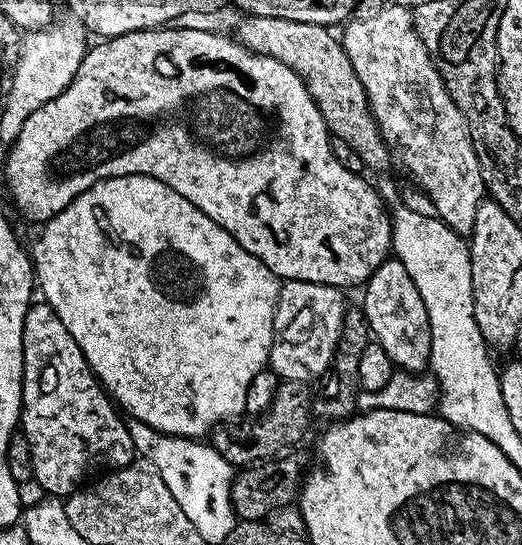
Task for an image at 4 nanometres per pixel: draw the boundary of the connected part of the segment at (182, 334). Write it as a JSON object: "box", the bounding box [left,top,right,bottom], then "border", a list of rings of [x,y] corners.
{"box":[31,176,281,438],"border":[[[112,176],[109,180],[104,181],[100,186],[94,187],[91,192],[93,196],[93,205],[89,208],[89,224],[85,224],[81,228],[81,233],[78,234],[77,240],[81,245],[78,248],[65,248],[65,244],[61,241],[61,236],[65,236],[69,232],[69,228],[65,224],[60,224],[60,219],[54,218],[48,221],[49,240],[45,240],[41,244],[42,252],[33,252],[31,259],[35,265],[35,280],[39,285],[39,292],[43,295],[44,303],[50,304],[55,310],[55,314],[59,314],[59,322],[63,322],[63,326],[67,326],[67,330],[71,334],[71,338],[75,338],[75,342],[79,346],[79,350],[83,350],[83,354],[87,358],[89,368],[93,371],[93,375],[100,380],[102,387],[106,393],[122,409],[126,408],[132,419],[139,422],[147,422],[147,426],[151,426],[155,430],[159,430],[168,436],[188,436],[190,438],[201,438],[206,434],[212,433],[222,422],[229,422],[232,416],[237,416],[245,408],[245,399],[249,396],[249,387],[253,384],[253,379],[260,374],[261,371],[266,371],[269,363],[269,351],[271,350],[271,342],[273,341],[273,315],[277,309],[277,296],[281,292],[281,284],[278,277],[274,276],[273,271],[267,266],[263,266],[263,262],[259,262],[259,258],[255,258],[247,250],[243,250],[243,246],[239,246],[227,234],[227,230],[223,230],[223,226],[219,226],[215,222],[211,222],[211,218],[207,218],[207,214],[203,214],[203,210],[199,210],[195,206],[191,206],[191,202],[187,202],[187,198],[183,198],[183,194],[175,194],[175,190],[171,190],[171,186],[167,186],[163,182],[159,182],[150,176]]]}

